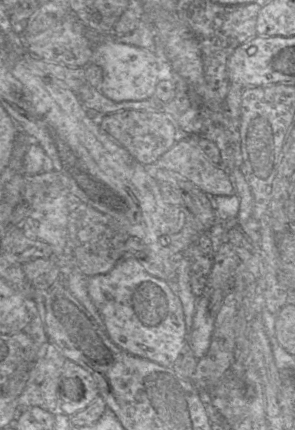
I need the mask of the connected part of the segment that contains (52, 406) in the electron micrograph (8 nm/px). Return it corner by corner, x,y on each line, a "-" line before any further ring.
48,345
45,355
30,369
27,384
18,398
19,411
35,406
53,413
59,411
59,389
66,360
56,346

